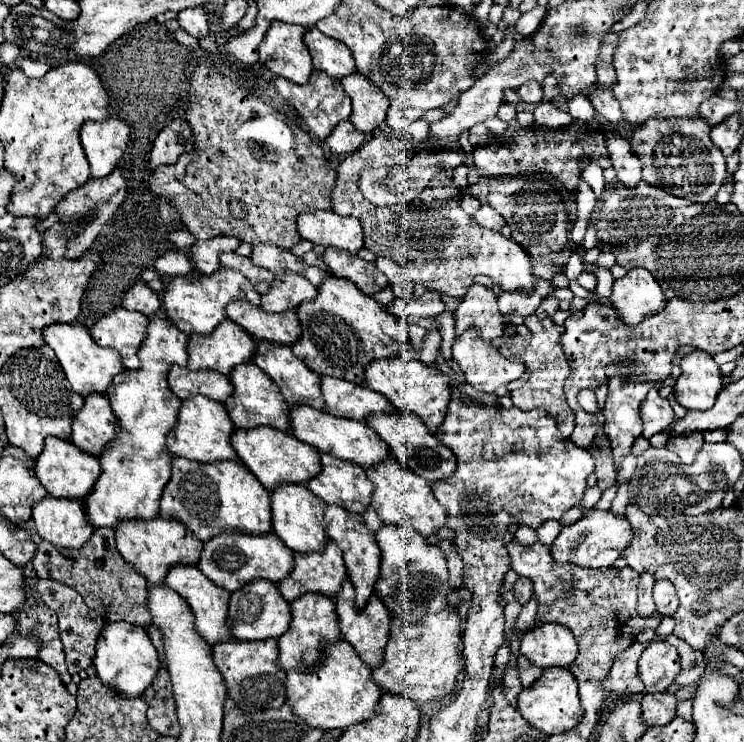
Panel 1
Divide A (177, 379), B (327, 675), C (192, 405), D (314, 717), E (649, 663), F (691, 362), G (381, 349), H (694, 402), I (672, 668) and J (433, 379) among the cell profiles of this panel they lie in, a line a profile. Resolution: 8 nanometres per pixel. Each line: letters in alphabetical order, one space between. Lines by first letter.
A
B D
C
E I
F H
G
J

